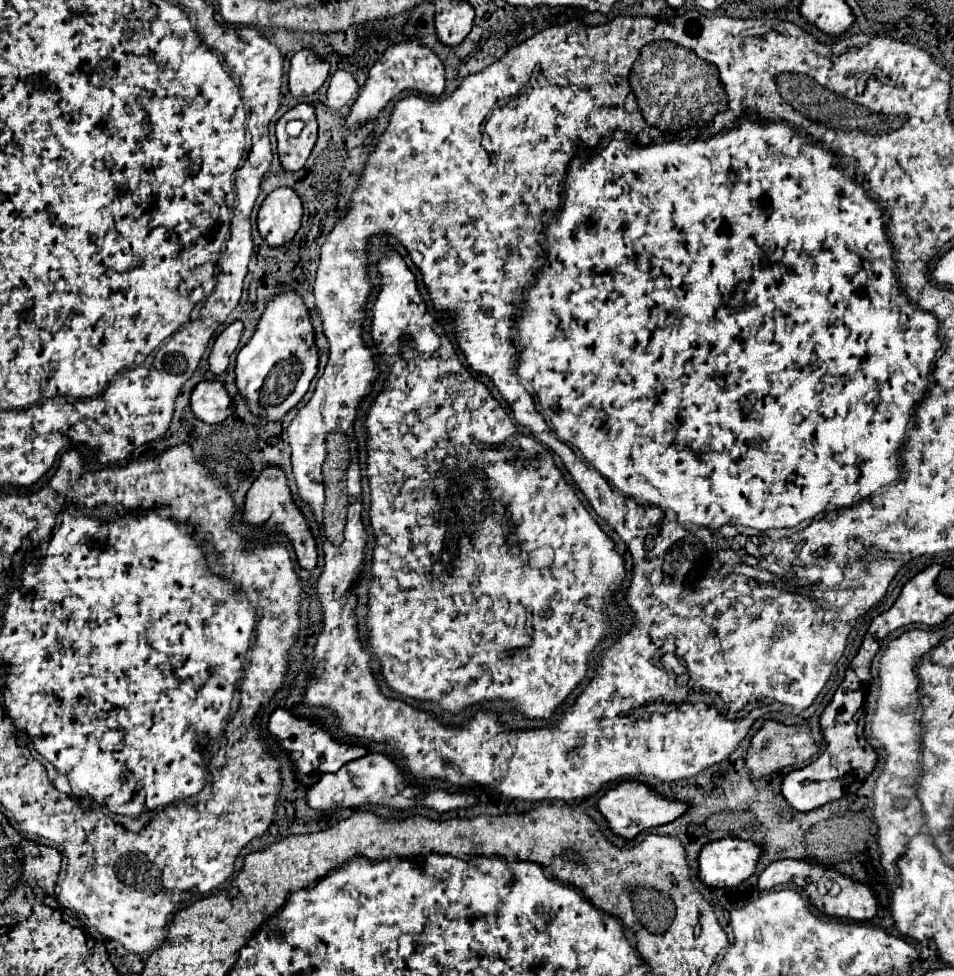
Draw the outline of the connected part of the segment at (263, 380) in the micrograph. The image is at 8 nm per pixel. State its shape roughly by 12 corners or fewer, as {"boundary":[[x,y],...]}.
{"boundary":[[279,285],[237,355],[237,387],[279,421],[319,355],[311,313]]}

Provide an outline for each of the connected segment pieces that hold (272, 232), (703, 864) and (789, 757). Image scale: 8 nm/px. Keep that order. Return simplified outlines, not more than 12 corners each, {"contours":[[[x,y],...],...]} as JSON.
{"contours":[[[289,187],[265,197],[259,233],[271,247],[289,243],[301,225],[301,197]],[[745,839],[707,843],[699,877],[737,887],[757,871],[761,845]],[[773,719],[751,739],[751,777],[817,753],[809,725]]]}

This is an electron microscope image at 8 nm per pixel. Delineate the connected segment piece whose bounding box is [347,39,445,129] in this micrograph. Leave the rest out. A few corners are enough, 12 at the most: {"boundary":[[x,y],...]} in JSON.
{"boundary":[[419,39],[385,49],[347,115],[361,127],[401,91],[441,95],[443,61]]}

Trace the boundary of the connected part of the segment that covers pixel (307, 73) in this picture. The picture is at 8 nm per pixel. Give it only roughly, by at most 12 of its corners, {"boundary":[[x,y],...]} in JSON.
{"boundary":[[311,49],[291,59],[293,97],[315,93],[329,77],[329,63]]}

